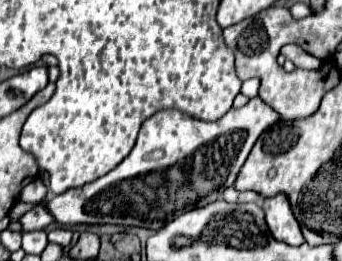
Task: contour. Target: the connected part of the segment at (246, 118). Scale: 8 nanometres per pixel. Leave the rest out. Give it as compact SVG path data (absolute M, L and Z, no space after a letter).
M252 98L242 108L228 110L216 122L196 120L180 110L162 110L142 124L136 146L132 148L130 156L124 158L112 172L82 188L72 188L60 196L50 198L46 202L46 210L50 210L54 222L58 224L120 224L158 230L166 222L178 218L178 214L184 214L186 210L194 210L198 206L206 206L210 202L220 200L222 192L234 184L258 136L274 122L278 122L278 118L280 116L260 98Z

